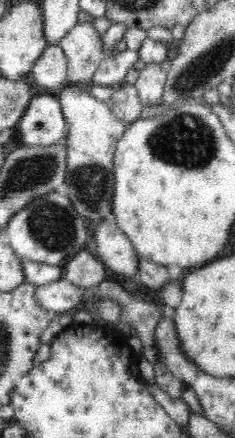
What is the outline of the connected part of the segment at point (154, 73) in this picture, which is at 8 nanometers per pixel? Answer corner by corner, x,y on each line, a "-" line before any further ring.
159,63
146,64
140,71
134,86
144,106
161,105
166,77
167,72
162,69

